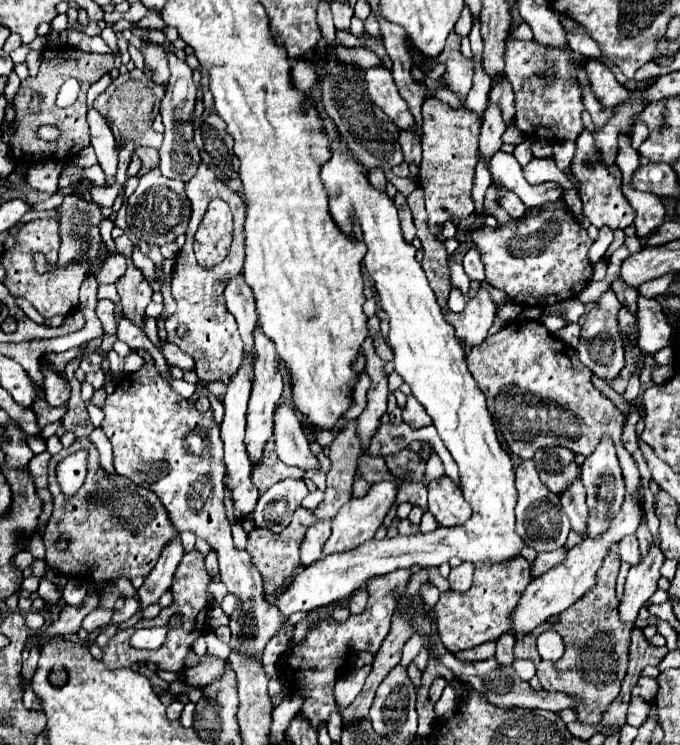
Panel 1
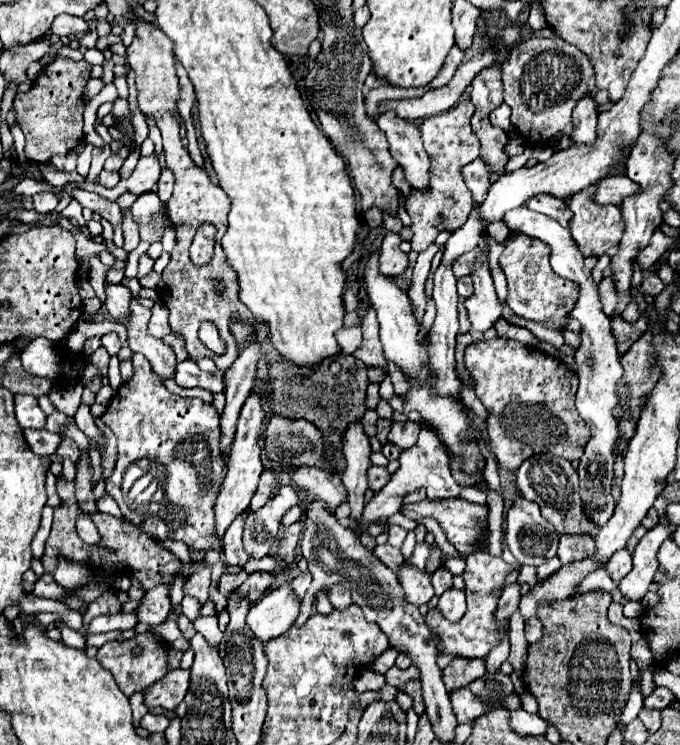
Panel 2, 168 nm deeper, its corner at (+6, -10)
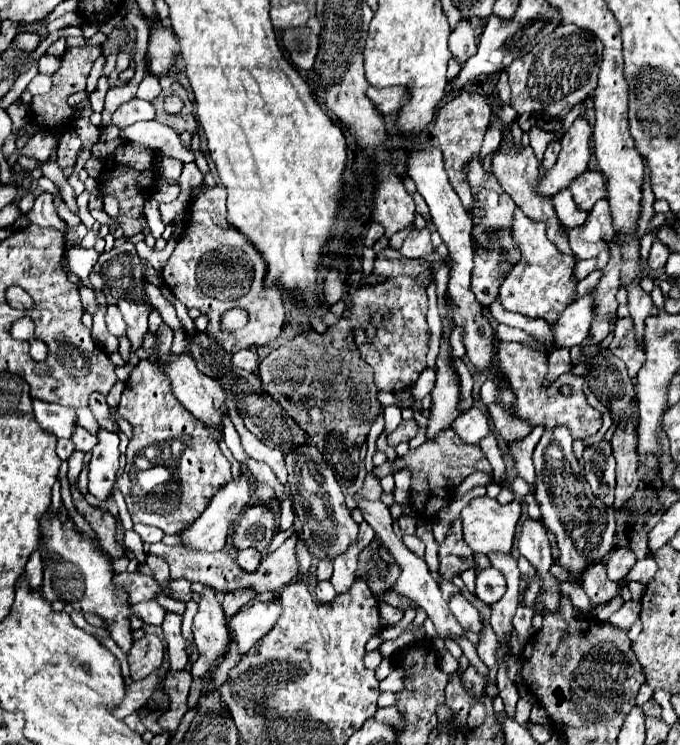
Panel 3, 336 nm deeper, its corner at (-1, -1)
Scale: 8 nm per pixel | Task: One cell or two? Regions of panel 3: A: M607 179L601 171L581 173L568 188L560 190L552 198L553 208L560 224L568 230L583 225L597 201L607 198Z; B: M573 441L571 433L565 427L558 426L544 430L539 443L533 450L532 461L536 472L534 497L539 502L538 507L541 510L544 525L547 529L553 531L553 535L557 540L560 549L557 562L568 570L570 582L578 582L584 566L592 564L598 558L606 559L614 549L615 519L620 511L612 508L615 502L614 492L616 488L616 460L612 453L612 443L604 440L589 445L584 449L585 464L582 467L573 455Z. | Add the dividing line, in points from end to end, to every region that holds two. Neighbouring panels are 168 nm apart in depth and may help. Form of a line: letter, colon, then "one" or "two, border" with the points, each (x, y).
A: two, border (568, 188), (567, 190), (574, 202), (581, 209), (587, 211)
B: two, border (584, 467), (582, 475), (591, 491), (611, 508)

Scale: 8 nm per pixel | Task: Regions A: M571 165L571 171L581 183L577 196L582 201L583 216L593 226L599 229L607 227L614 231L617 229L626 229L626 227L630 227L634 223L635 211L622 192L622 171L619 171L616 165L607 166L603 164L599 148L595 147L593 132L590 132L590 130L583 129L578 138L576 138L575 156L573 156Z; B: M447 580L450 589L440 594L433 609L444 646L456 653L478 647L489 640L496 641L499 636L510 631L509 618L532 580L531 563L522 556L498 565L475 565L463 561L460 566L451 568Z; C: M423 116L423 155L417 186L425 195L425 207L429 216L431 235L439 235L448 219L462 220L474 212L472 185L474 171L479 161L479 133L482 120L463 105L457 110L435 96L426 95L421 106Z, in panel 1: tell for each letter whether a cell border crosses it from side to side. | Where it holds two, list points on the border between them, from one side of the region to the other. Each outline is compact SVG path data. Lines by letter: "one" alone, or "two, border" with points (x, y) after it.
A: one
B: two, border (476, 565), (472, 575), (471, 586), (467, 590), (462, 592), (453, 589), (449, 590)
C: one

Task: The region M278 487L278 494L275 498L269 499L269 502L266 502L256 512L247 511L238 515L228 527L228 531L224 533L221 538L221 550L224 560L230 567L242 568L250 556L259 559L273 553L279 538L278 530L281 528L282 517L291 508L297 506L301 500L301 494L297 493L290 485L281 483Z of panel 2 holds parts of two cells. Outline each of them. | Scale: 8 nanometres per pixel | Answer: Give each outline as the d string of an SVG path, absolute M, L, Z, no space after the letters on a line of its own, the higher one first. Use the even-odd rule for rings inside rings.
M281 483L275 498L269 499L256 512L249 511L243 528L243 546L249 557L262 558L271 555L279 538L282 517L297 506L301 494L290 485Z
M249 511L238 515L221 538L222 554L230 567L242 568L249 560L249 555L243 546L243 528L248 514Z

